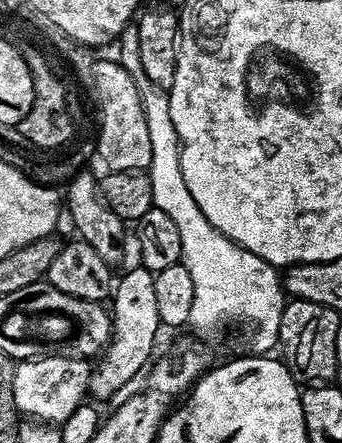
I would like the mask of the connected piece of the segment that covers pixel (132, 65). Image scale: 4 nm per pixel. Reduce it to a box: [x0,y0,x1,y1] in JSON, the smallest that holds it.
[118,23,286,354]

